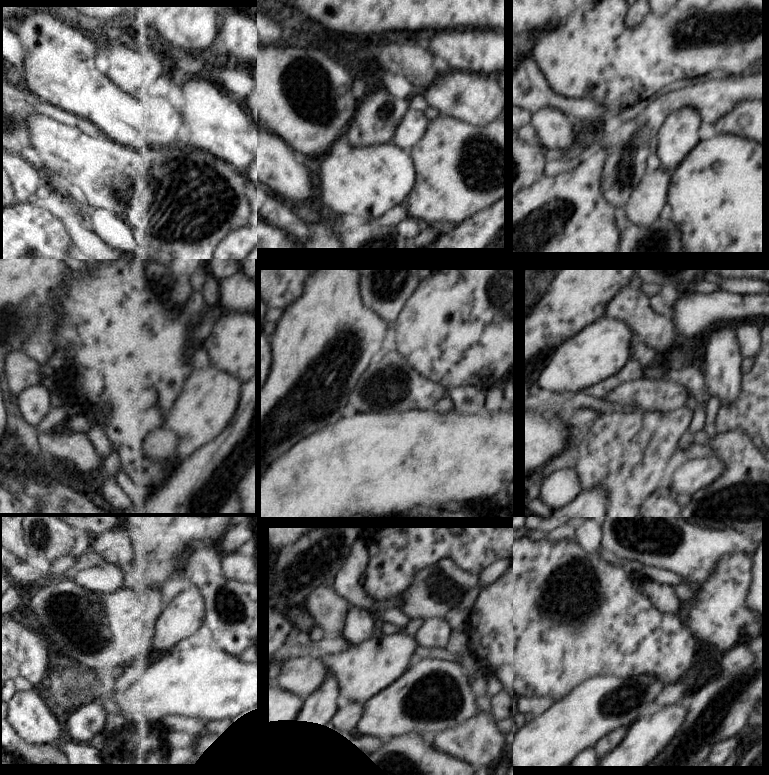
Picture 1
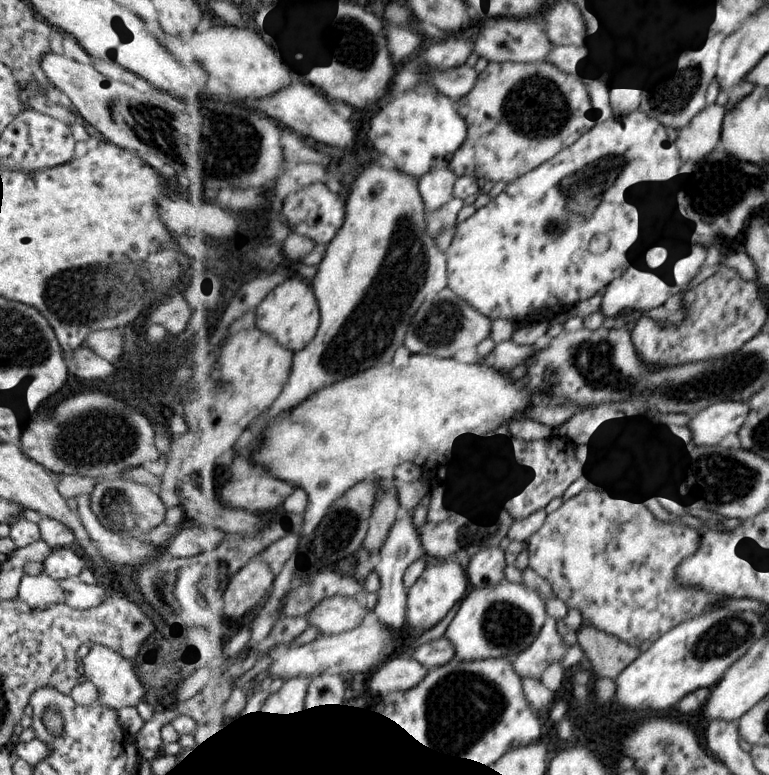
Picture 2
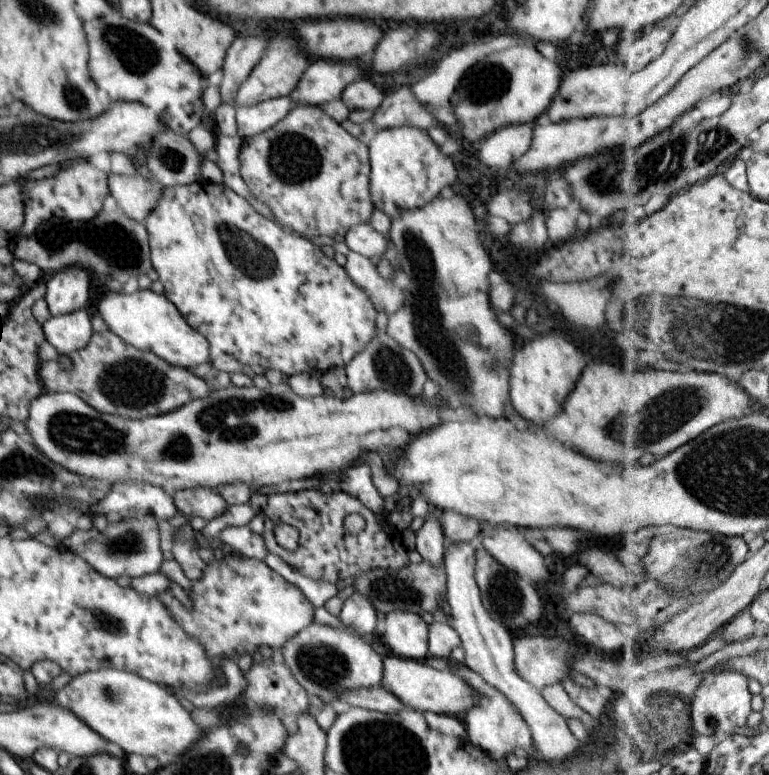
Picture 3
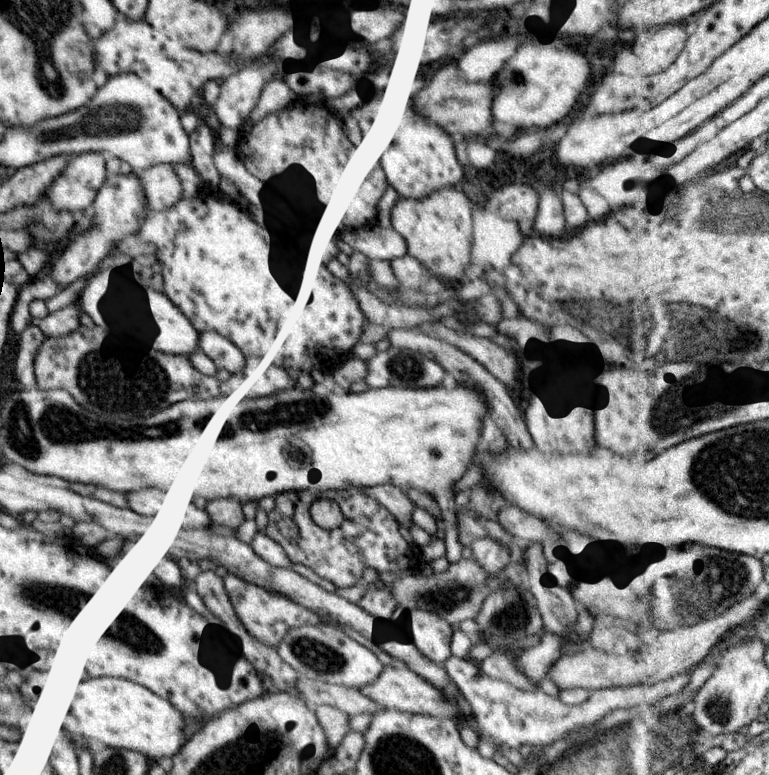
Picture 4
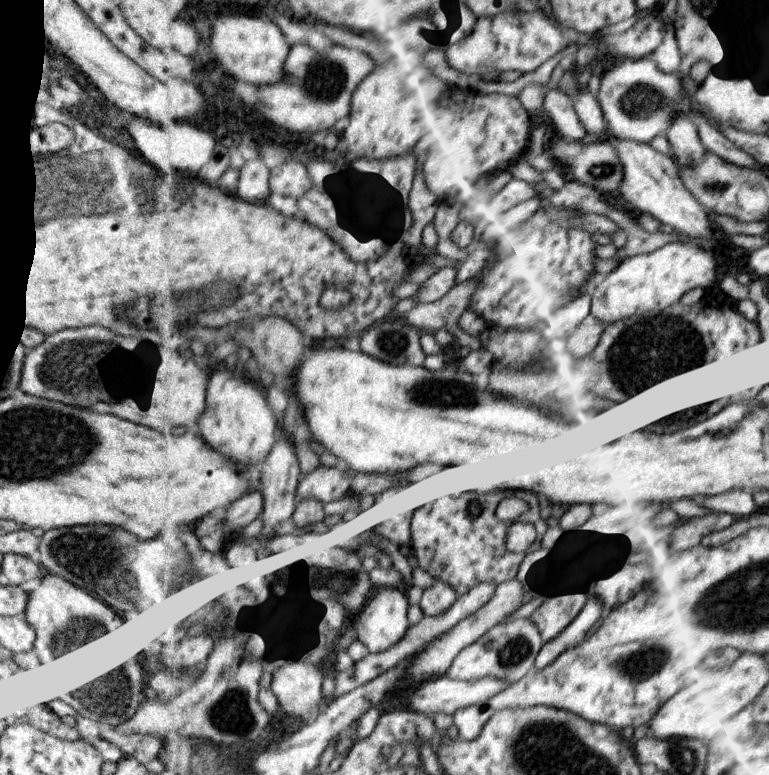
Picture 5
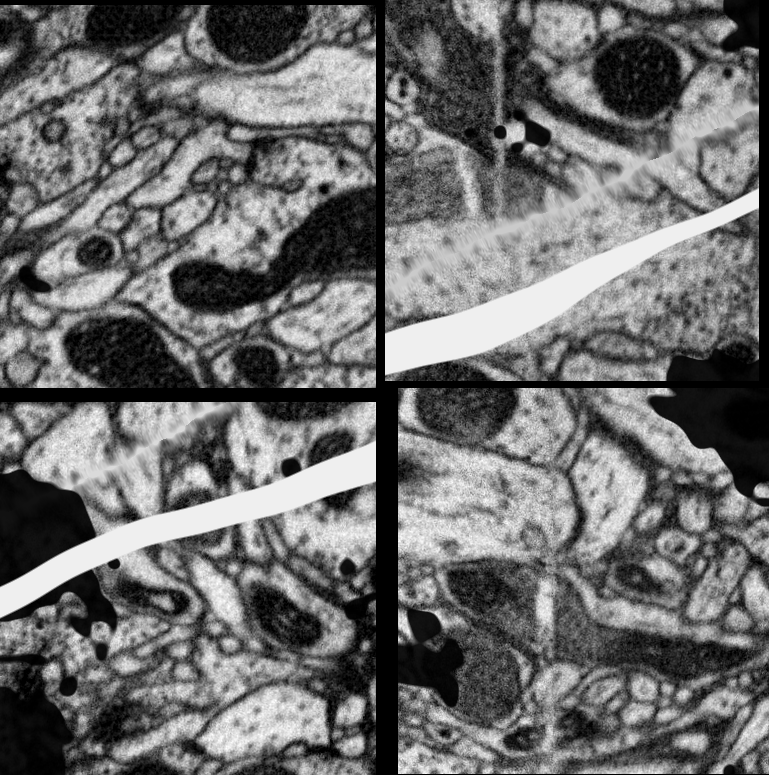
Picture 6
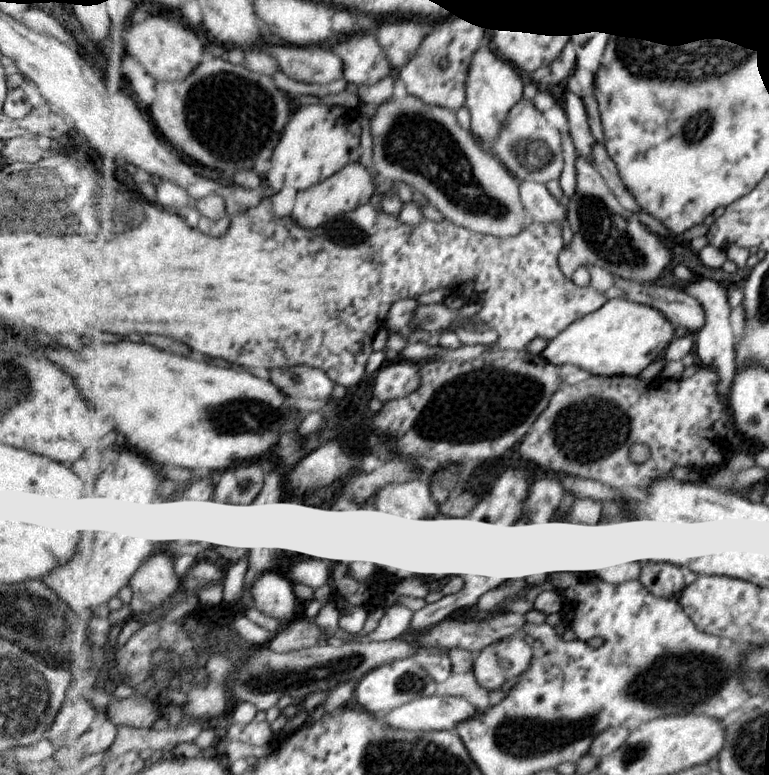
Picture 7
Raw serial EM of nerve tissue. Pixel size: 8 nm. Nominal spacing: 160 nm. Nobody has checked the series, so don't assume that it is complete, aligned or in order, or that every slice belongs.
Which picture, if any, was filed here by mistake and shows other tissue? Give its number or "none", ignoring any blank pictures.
none

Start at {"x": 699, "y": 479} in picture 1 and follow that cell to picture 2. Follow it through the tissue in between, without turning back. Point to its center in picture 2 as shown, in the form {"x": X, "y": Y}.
{"x": 709, "y": 427}

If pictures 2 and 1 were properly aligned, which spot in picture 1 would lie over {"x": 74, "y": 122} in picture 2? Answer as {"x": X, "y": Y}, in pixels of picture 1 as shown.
{"x": 24, "y": 167}

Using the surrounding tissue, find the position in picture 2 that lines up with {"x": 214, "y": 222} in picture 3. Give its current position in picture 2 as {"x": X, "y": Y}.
{"x": 609, "y": 163}

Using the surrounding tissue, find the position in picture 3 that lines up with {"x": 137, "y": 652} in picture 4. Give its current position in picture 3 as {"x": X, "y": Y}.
{"x": 124, "y": 645}

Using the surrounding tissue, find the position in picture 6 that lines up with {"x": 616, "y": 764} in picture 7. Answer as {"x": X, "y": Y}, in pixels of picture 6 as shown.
{"x": 301, "y": 319}

